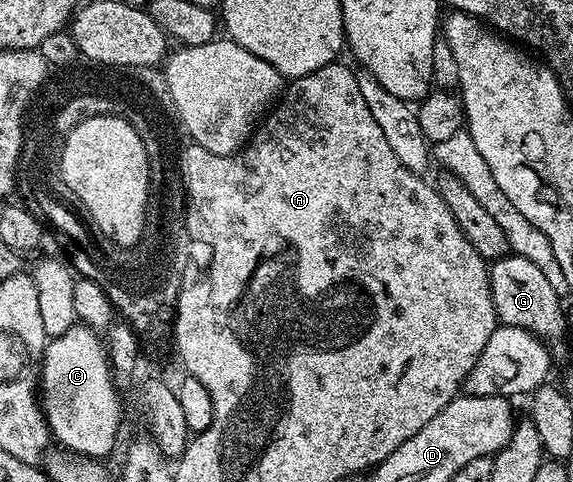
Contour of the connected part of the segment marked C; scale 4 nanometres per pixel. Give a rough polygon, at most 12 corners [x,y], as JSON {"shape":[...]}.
{"shape":[[98,338],[48,341],[39,398],[60,445],[105,458],[121,406]]}

